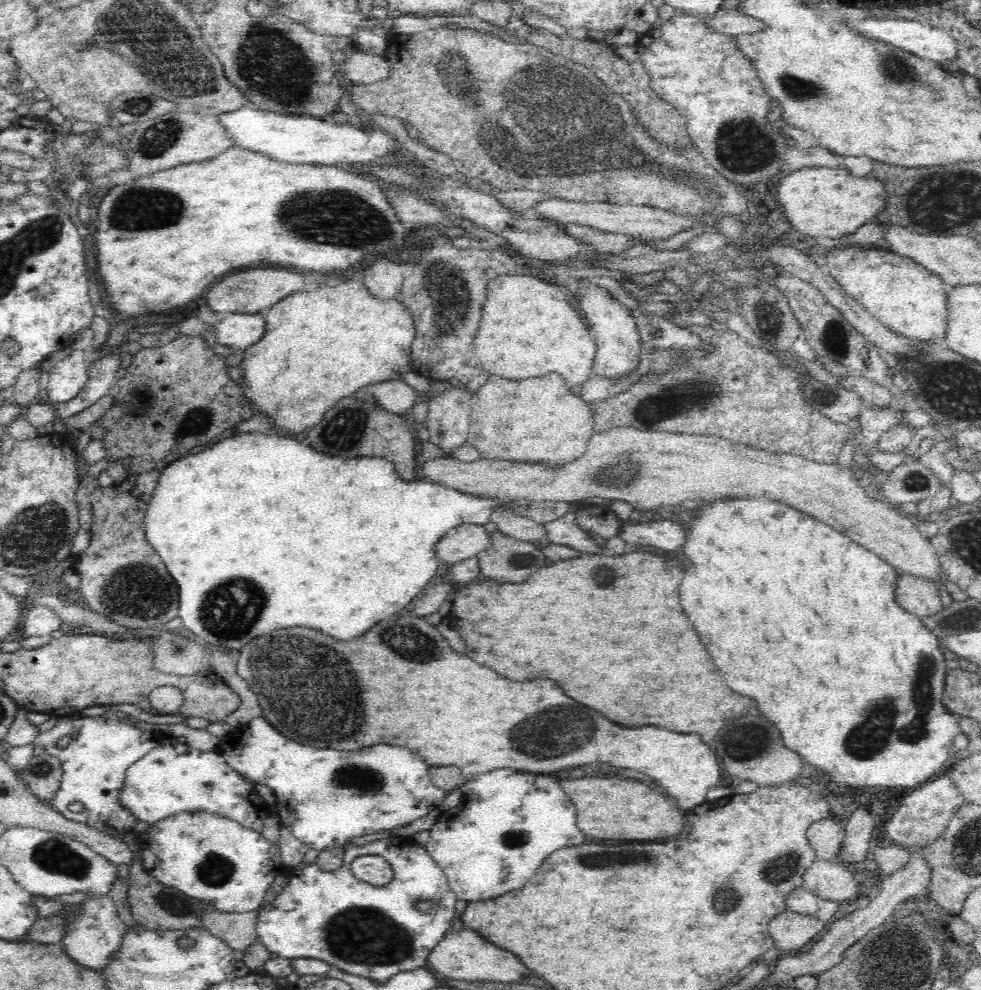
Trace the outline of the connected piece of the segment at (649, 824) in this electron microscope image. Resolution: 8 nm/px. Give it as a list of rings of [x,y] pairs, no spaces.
[[[580,778],[564,780],[562,786],[578,808],[578,826],[592,838],[654,840],[678,836],[686,828],[686,812],[642,782],[620,778]]]

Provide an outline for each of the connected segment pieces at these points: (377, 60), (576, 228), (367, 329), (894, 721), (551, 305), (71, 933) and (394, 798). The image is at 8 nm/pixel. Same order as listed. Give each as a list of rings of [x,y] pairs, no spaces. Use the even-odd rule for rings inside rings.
[[[351,48],[344,60],[342,71],[354,81],[372,84],[374,81],[385,79],[389,66],[384,55],[363,52],[358,48]]]
[[[563,223],[562,225],[570,235],[596,245],[598,251],[606,254],[623,253],[632,243],[632,237],[621,232],[604,232],[590,225],[578,223]]]
[[[346,280],[346,282],[336,284],[336,286],[326,286],[326,284],[324,284],[324,286],[318,286],[316,290],[294,292],[294,294],[282,298],[278,304],[267,308],[264,311],[264,317],[266,317],[267,323],[264,337],[248,349],[245,349],[245,352],[242,354],[243,360],[241,368],[244,371],[244,375],[238,384],[242,386],[243,390],[245,390],[245,394],[247,394],[247,396],[251,398],[251,402],[254,403],[254,412],[256,414],[262,412],[269,418],[278,420],[276,426],[282,428],[282,430],[286,430],[286,432],[302,432],[304,428],[310,428],[310,424],[316,424],[316,422],[318,422],[318,416],[322,416],[326,410],[330,410],[338,403],[338,400],[350,397],[363,387],[370,386],[369,384],[398,379],[399,376],[402,376],[405,372],[413,370],[411,351],[417,336],[414,313],[406,307],[406,303],[402,303],[400,296],[380,299],[380,297],[370,294],[368,288],[364,286],[364,282],[360,282],[360,280]]]
[[[766,495],[757,497],[732,497],[732,498],[722,498],[722,500],[716,500],[712,504],[704,504],[702,508],[696,510],[690,526],[686,528],[686,542],[682,546],[682,570],[684,570],[684,576],[682,576],[682,582],[680,582],[680,600],[682,600],[682,606],[684,606],[684,612],[688,614],[688,618],[692,620],[692,624],[696,626],[696,632],[700,634],[700,640],[704,642],[706,650],[710,652],[714,664],[722,670],[722,674],[726,676],[726,682],[728,686],[732,686],[732,690],[744,694],[744,696],[750,696],[758,702],[758,706],[762,708],[764,716],[772,722],[772,724],[778,724],[778,728],[782,730],[782,736],[786,740],[786,746],[788,748],[794,748],[796,752],[800,753],[803,757],[806,768],[810,770],[810,764],[822,768],[822,772],[827,772],[829,774],[828,779],[830,781],[831,789],[833,787],[851,787],[851,788],[875,788],[883,787],[885,789],[896,788],[904,789],[910,788],[912,786],[917,787],[920,784],[927,783],[928,778],[932,778],[934,774],[938,774],[940,769],[948,765],[948,756],[951,756],[953,750],[952,741],[954,736],[960,734],[960,726],[958,725],[959,718],[954,713],[945,707],[943,702],[943,694],[946,684],[946,659],[944,658],[944,652],[942,652],[942,644],[940,638],[940,632],[930,631],[925,624],[922,623],[920,617],[914,616],[903,610],[903,608],[898,604],[896,600],[896,582],[900,580],[902,572],[894,565],[890,565],[888,561],[882,559],[881,556],[874,554],[870,549],[864,548],[861,544],[854,542],[849,536],[838,532],[834,527],[824,524],[812,515],[794,508],[793,505],[784,504],[782,501],[774,500]]]
[[[518,272],[510,275],[510,273],[502,273],[501,275],[491,278],[487,282],[487,295],[481,308],[481,318],[479,320],[479,328],[474,336],[474,355],[479,359],[482,364],[483,370],[490,372],[492,375],[506,377],[507,379],[525,379],[526,377],[540,376],[546,372],[560,372],[566,378],[568,386],[580,386],[585,380],[588,380],[592,375],[595,354],[596,354],[596,340],[590,333],[588,326],[582,322],[582,315],[578,316],[578,312],[574,310],[574,306],[570,306],[570,302],[566,300],[564,292],[560,292],[554,285],[550,286],[550,281],[544,276],[531,276]]]
[[[108,893],[99,897],[90,897],[80,904],[64,904],[55,897],[44,895],[32,895],[31,904],[37,912],[37,918],[48,920],[54,916],[67,914],[67,920],[63,922],[63,935],[60,944],[62,944],[67,955],[76,963],[92,970],[100,970],[111,959],[111,956],[120,947],[122,935],[125,933],[126,925],[120,919],[116,911],[116,904]]]
[[[262,715],[235,728],[221,739],[216,750],[233,769],[255,781],[258,788],[264,789],[274,804],[282,804],[287,808],[286,812],[282,808],[280,812],[276,811],[281,828],[290,830],[308,848],[318,851],[344,847],[351,839],[392,830],[396,826],[406,826],[414,820],[420,820],[431,810],[438,808],[447,793],[431,781],[428,766],[408,748],[396,748],[388,744],[374,744],[350,752],[310,748],[284,740],[280,734],[274,732],[274,727],[267,724]]]

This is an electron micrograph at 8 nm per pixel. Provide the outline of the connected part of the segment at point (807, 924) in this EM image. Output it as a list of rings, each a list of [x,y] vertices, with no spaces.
[[[788,908],[773,916],[769,924],[774,947],[782,954],[800,950],[826,927],[827,924],[822,919],[814,915],[794,912]]]

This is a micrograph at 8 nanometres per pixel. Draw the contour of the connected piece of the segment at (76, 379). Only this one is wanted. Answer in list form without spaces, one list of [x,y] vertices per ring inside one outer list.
[[[73,349],[68,357],[56,362],[48,373],[48,399],[56,404],[73,400],[82,392],[89,379],[84,352]]]

